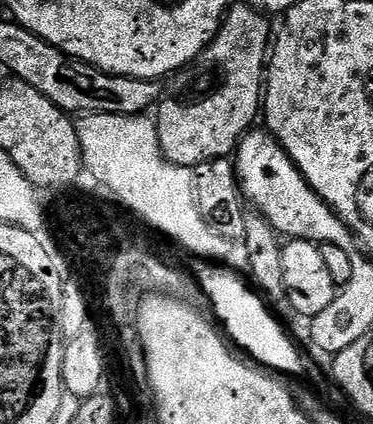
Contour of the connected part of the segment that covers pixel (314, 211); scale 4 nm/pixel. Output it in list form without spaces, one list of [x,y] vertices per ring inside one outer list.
[[[250,130],[248,135],[242,137],[235,152],[237,182],[248,206],[265,218],[278,236],[312,239],[318,245],[330,243],[352,252],[355,240],[349,226],[313,192],[297,166],[289,160],[289,154],[279,146],[277,138],[268,130],[257,130]]]

